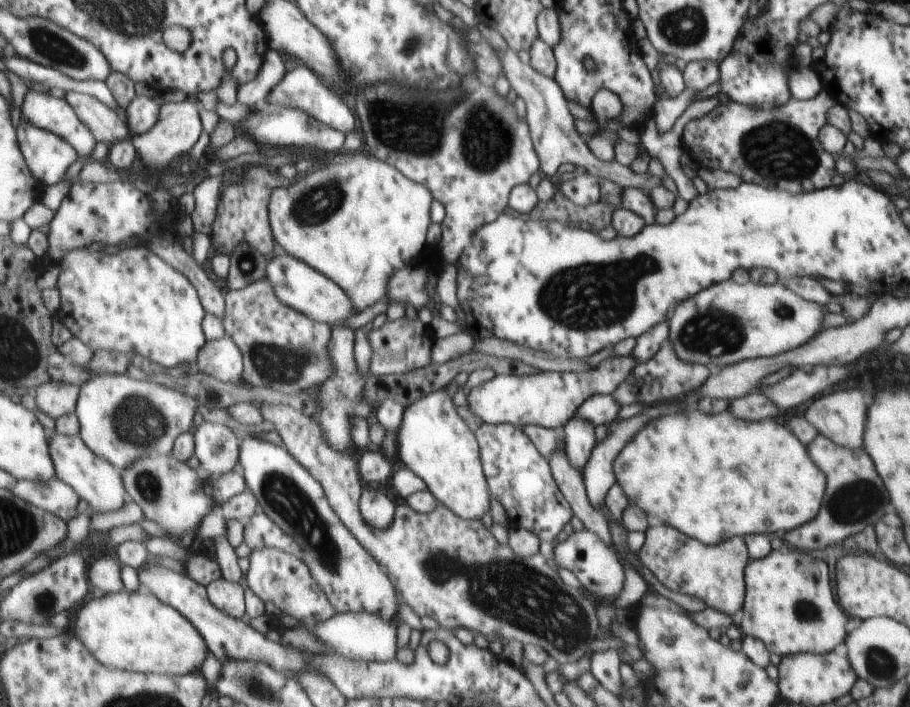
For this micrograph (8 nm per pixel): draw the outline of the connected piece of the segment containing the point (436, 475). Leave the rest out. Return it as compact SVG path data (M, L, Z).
M448 385L403 408L401 424L397 426L397 460L423 480L438 504L465 520L481 520L489 510L489 492L479 462L480 445L457 416L446 391Z

